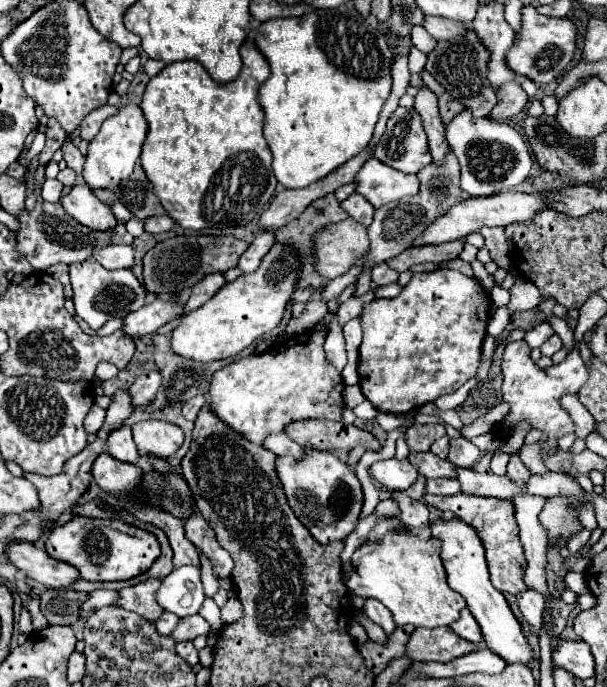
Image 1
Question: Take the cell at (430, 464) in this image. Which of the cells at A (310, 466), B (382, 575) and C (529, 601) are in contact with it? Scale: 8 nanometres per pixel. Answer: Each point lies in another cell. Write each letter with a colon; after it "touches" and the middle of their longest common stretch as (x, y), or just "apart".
A: apart
B: apart
C: apart

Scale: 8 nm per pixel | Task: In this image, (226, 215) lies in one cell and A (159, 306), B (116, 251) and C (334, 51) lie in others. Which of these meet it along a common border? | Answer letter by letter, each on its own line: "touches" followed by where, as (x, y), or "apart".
A: apart
B: apart
C: touches (262, 109)

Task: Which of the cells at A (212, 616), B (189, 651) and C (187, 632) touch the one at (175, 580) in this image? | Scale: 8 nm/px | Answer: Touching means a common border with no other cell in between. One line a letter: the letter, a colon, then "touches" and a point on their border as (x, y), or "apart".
A: touches (201, 605)
B: apart
C: touches (189, 616)

